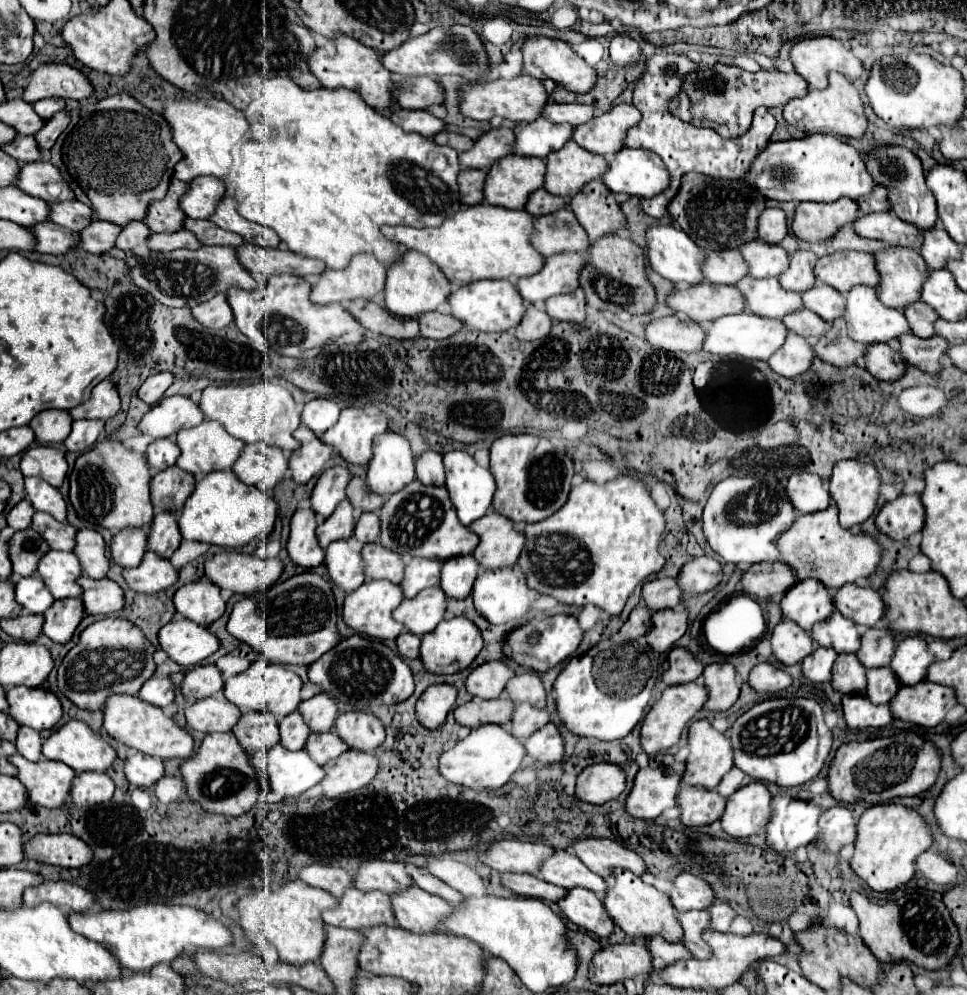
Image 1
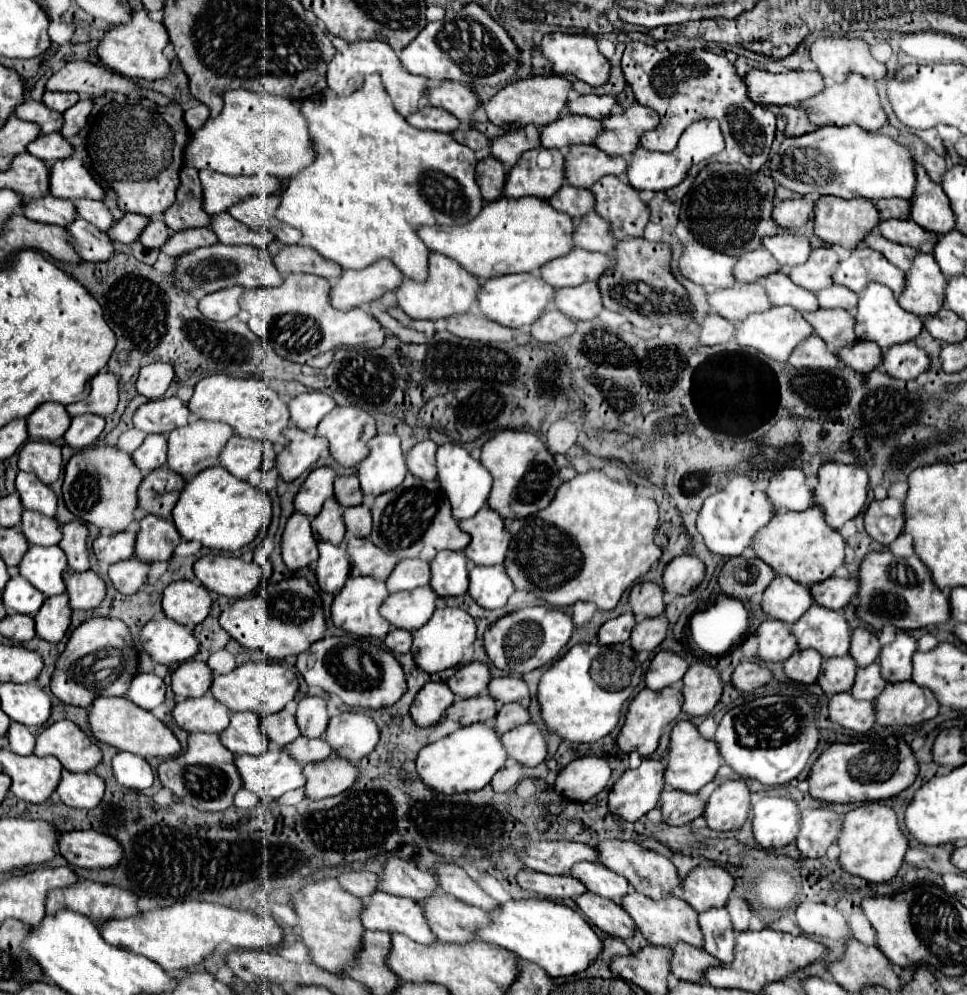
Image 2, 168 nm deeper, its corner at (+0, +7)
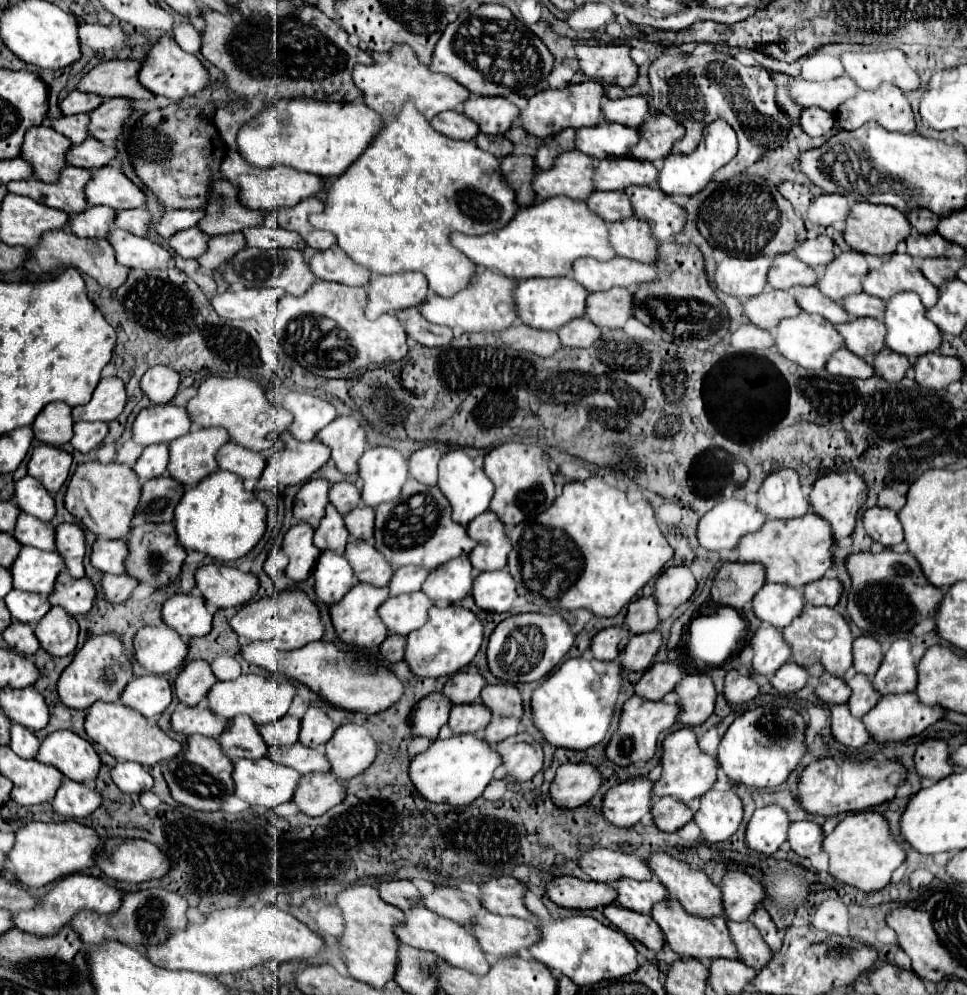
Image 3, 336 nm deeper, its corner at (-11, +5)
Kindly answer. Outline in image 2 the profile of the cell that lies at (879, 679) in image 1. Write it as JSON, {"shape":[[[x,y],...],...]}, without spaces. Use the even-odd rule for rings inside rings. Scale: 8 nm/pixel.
{"shape":[[[874,662],[870,666],[858,668],[856,672],[856,682],[852,688],[852,696],[858,700],[876,700],[876,696],[884,690],[888,682],[884,680],[880,672],[880,664]]]}

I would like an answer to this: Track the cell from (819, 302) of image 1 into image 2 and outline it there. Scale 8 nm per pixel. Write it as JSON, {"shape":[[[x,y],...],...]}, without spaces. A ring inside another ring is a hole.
{"shape":[[[828,286],[824,290],[820,290],[818,294],[818,304],[820,308],[844,308],[844,310],[852,310],[858,304],[858,294],[844,288],[844,286]]]}

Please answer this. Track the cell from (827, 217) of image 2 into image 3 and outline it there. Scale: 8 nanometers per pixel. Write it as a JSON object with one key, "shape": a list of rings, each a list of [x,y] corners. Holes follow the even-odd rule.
{"shape":[[[855,202],[851,204],[851,214],[847,218],[847,228],[845,228],[845,242],[865,254],[875,254],[875,256],[891,256],[897,250],[897,244],[905,240],[911,234],[911,224],[907,222],[907,216],[893,206],[875,206],[869,202]]]}

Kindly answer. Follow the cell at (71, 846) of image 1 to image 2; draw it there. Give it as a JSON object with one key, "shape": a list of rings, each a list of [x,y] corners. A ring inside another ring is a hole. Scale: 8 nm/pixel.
{"shape":[[[94,830],[58,834],[58,852],[80,868],[110,868],[122,856],[122,848],[114,838]]]}

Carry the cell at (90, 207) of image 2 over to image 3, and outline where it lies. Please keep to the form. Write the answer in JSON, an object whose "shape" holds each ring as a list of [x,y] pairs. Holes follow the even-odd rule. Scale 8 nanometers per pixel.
{"shape":[[[145,208],[119,210],[117,218],[115,218],[115,226],[123,228],[123,230],[127,230],[131,234],[137,234],[137,236],[147,236],[149,226],[151,226],[151,214]]]}

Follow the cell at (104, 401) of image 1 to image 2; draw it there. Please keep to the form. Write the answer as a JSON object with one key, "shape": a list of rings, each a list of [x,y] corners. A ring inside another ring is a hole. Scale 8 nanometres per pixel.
{"shape":[[[98,372],[90,382],[90,394],[86,400],[68,404],[66,410],[70,416],[80,416],[86,412],[108,416],[118,406],[118,378],[110,372]]]}

